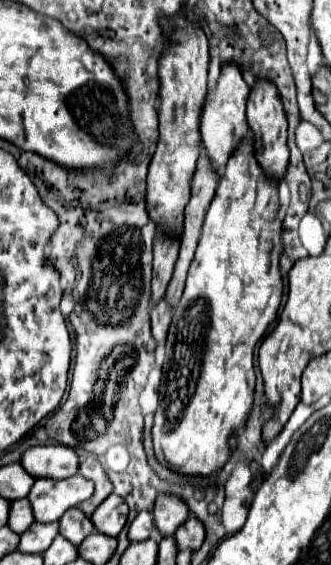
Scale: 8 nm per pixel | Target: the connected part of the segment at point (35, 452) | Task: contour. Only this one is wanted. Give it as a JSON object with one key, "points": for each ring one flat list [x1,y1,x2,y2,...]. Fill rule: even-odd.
{"points":[[60,444,32,446,22,454,20,464,34,478,64,480,64,478,70,478,76,474,78,456,72,448,60,446]]}

